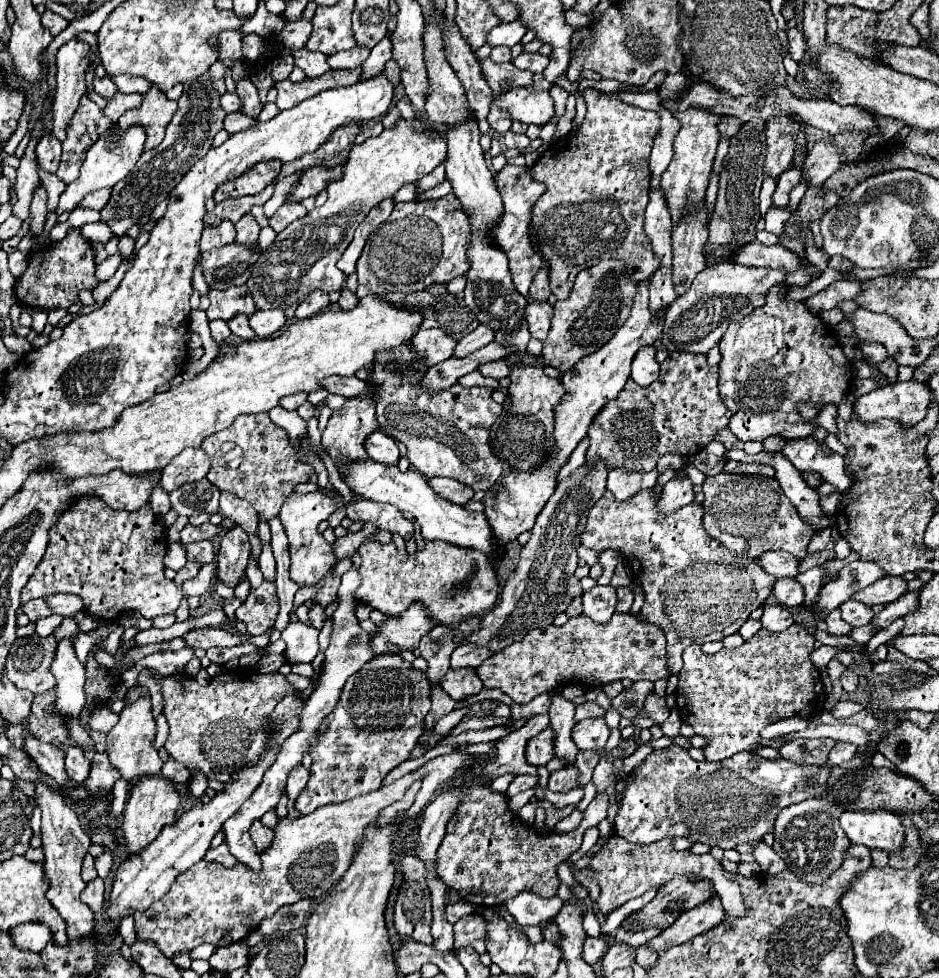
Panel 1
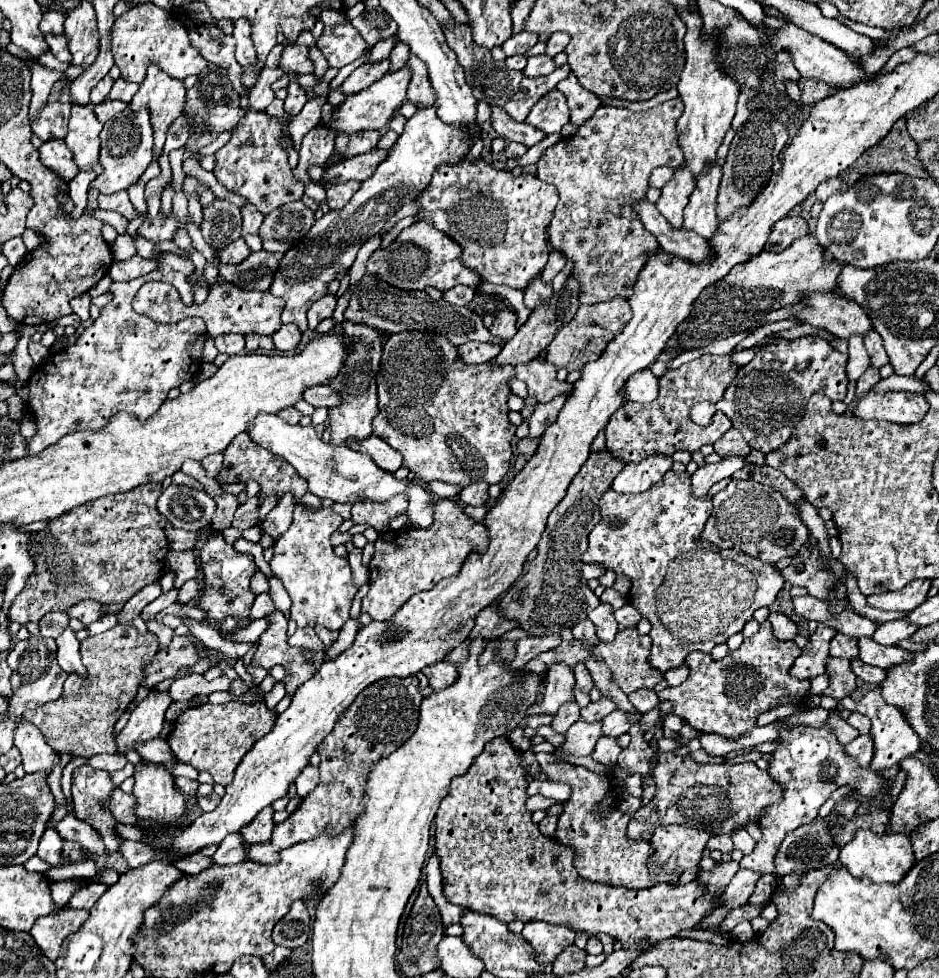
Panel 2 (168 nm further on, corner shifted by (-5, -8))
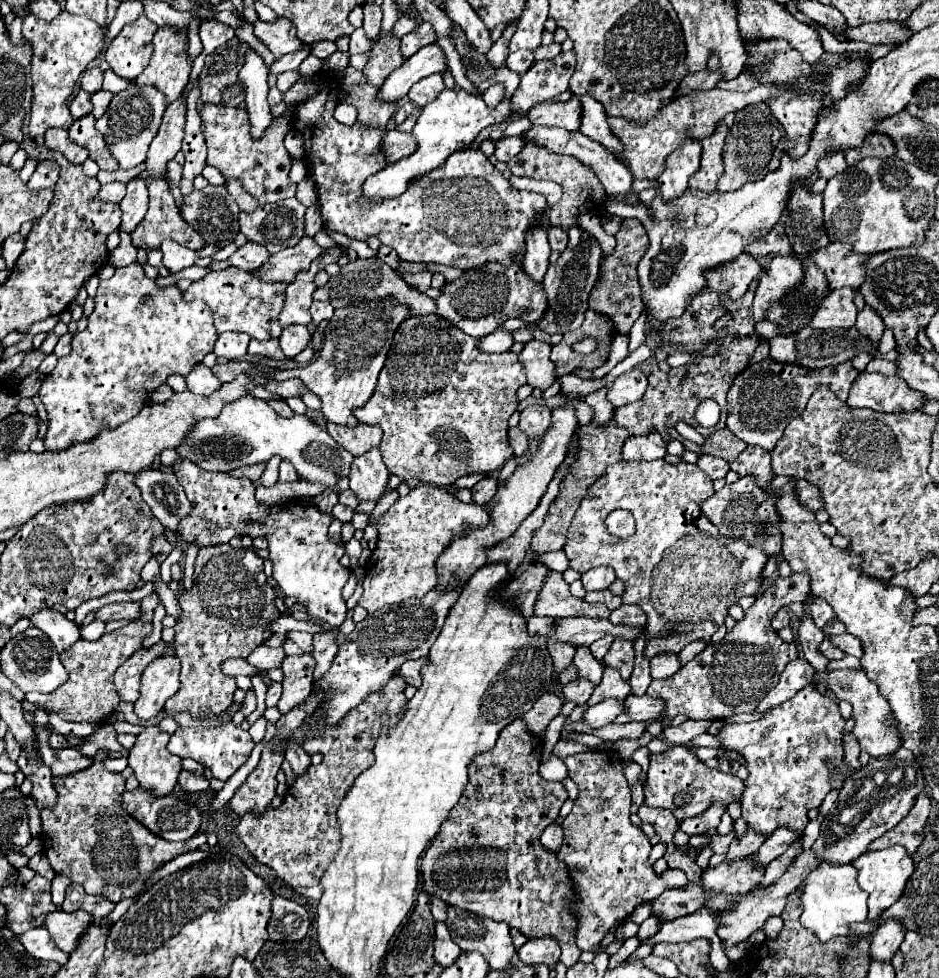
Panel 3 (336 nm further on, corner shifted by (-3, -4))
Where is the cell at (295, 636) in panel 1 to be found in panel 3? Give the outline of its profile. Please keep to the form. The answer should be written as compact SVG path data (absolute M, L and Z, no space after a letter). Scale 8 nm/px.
M185 459L175 463L175 475L181 481L189 501L195 503L195 509L191 511L191 515L185 517L177 527L177 533L187 543L197 543L199 547L205 547L205 545L215 545L215 543L227 543L231 537L239 533L241 535L251 533L251 537L253 533L263 533L269 541L269 559L273 563L272 576L281 587L281 591L285 593L285 597L293 597L297 605L305 607L307 615L323 619L329 627L339 627L345 621L347 605L345 605L345 599L341 597L341 589L349 581L351 571L339 563L341 555L345 553L345 547L329 541L327 537L327 527L331 525L333 515L319 511L315 507L309 507L309 505L301 505L299 501L287 501L273 507L259 505L255 501L255 485L251 483L251 479L247 477L235 479L235 477L229 477L227 473L209 473Z

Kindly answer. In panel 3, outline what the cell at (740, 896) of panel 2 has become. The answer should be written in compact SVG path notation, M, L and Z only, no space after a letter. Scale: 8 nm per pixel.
M779 827L773 835L769 835L769 839L765 839L765 843L759 847L759 851L755 853L757 859L757 867L767 867L773 859L777 859L779 855L785 853L787 845L797 839L799 835L789 831L787 827Z

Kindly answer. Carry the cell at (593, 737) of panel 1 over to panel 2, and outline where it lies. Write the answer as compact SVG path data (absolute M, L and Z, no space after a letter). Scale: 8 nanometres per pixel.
M613 711L611 715L607 715L603 721L603 735L609 735L609 737L619 737L623 733L629 731L631 727L631 719L629 719L629 713L627 711Z

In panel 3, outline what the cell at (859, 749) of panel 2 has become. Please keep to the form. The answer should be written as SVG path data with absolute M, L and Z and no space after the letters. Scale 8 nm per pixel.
M849 669L831 671L827 675L827 683L829 683L829 689L837 695L837 699L849 701L853 705L853 717L855 717L853 735L857 737L863 751L867 751L871 757L881 757L881 755L893 753L901 747L901 733L897 729L889 703L879 695L877 685L873 681L869 681L865 671L849 671Z

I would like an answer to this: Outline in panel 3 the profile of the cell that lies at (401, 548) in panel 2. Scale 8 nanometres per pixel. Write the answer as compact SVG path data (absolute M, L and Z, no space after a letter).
M421 483L415 489L411 489L405 497L399 497L391 509L381 515L379 519L371 519L371 523L377 525L379 537L377 537L377 547L373 549L367 565L365 565L365 581L363 581L363 595L357 605L367 609L367 613L373 613L385 605L395 605L401 603L409 597L421 597L429 593L437 585L437 555L461 533L467 533L469 529L481 529L489 523L489 513L483 511L481 505L467 505L459 501L451 491L443 487L431 487L429 483Z

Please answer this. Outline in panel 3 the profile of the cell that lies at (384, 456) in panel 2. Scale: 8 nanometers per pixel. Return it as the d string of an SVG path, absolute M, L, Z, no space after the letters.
M327 423L329 435L347 451L353 455L365 455L365 451L371 451L373 447L381 445L381 427L371 427L365 423L359 423L359 427L339 427L333 423Z

